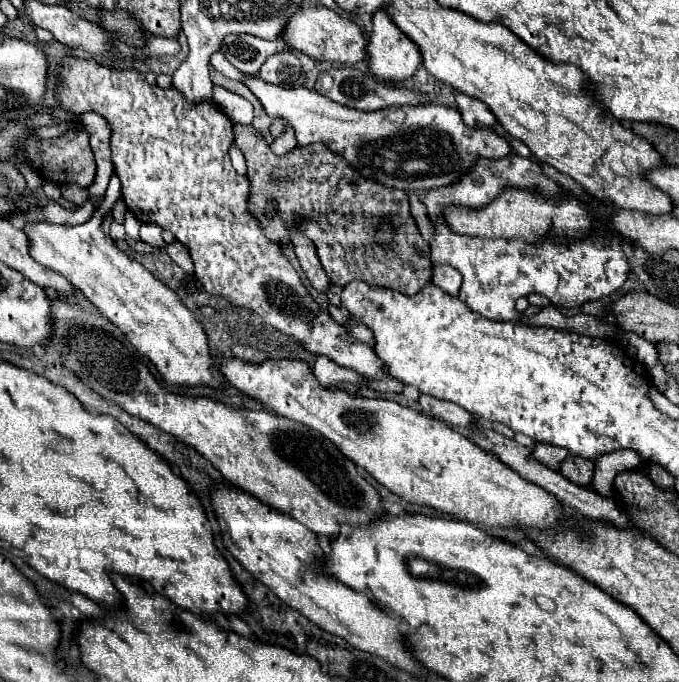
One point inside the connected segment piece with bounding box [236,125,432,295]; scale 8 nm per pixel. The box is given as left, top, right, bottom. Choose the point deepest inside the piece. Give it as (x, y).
(311, 190)

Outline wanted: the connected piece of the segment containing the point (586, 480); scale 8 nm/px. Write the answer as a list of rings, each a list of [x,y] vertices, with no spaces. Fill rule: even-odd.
[[[568,455],[568,457],[560,463],[560,473],[562,473],[568,481],[574,481],[576,485],[590,485],[592,473],[594,473],[594,461],[592,461],[592,459],[584,459],[584,457]]]

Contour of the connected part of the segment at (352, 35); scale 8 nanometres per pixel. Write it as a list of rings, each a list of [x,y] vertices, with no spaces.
[[[326,7],[316,9],[300,9],[294,17],[290,17],[288,25],[284,27],[284,37],[280,37],[284,45],[294,53],[304,53],[314,61],[328,61],[328,63],[358,63],[366,57],[366,35],[360,27],[336,15]]]

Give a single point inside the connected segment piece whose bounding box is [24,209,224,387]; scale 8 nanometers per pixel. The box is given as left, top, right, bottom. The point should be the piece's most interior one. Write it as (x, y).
(154, 320)

